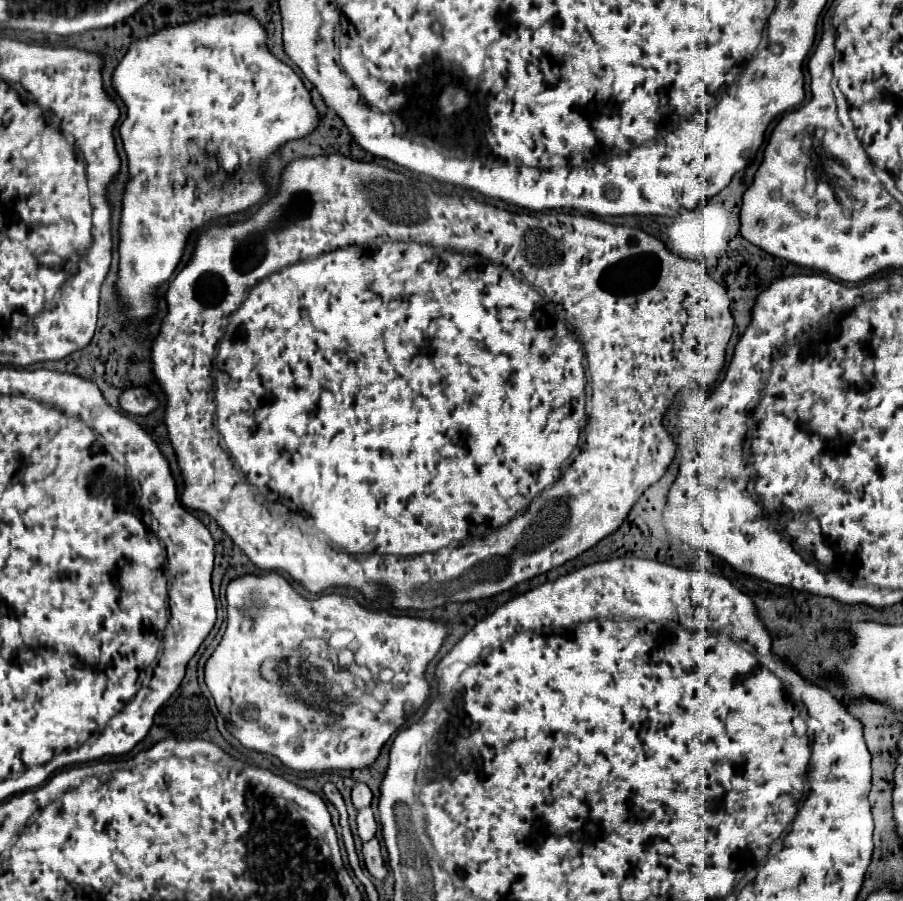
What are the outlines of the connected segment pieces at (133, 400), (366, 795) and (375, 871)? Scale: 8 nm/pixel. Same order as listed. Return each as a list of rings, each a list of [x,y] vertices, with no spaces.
[[[126,388],[120,398],[120,408],[126,414],[134,414],[134,416],[146,416],[150,414],[154,408],[158,408],[158,400],[146,390],[146,388]]]
[[[356,782],[354,788],[352,788],[352,804],[354,804],[354,808],[370,806],[370,802],[372,802],[370,788],[364,782]]]
[[[376,838],[364,842],[362,846],[362,856],[364,856],[364,864],[368,868],[368,872],[376,878],[376,880],[384,880],[386,878],[386,866],[384,866],[384,860],[382,860],[382,854],[380,854],[380,844]]]

